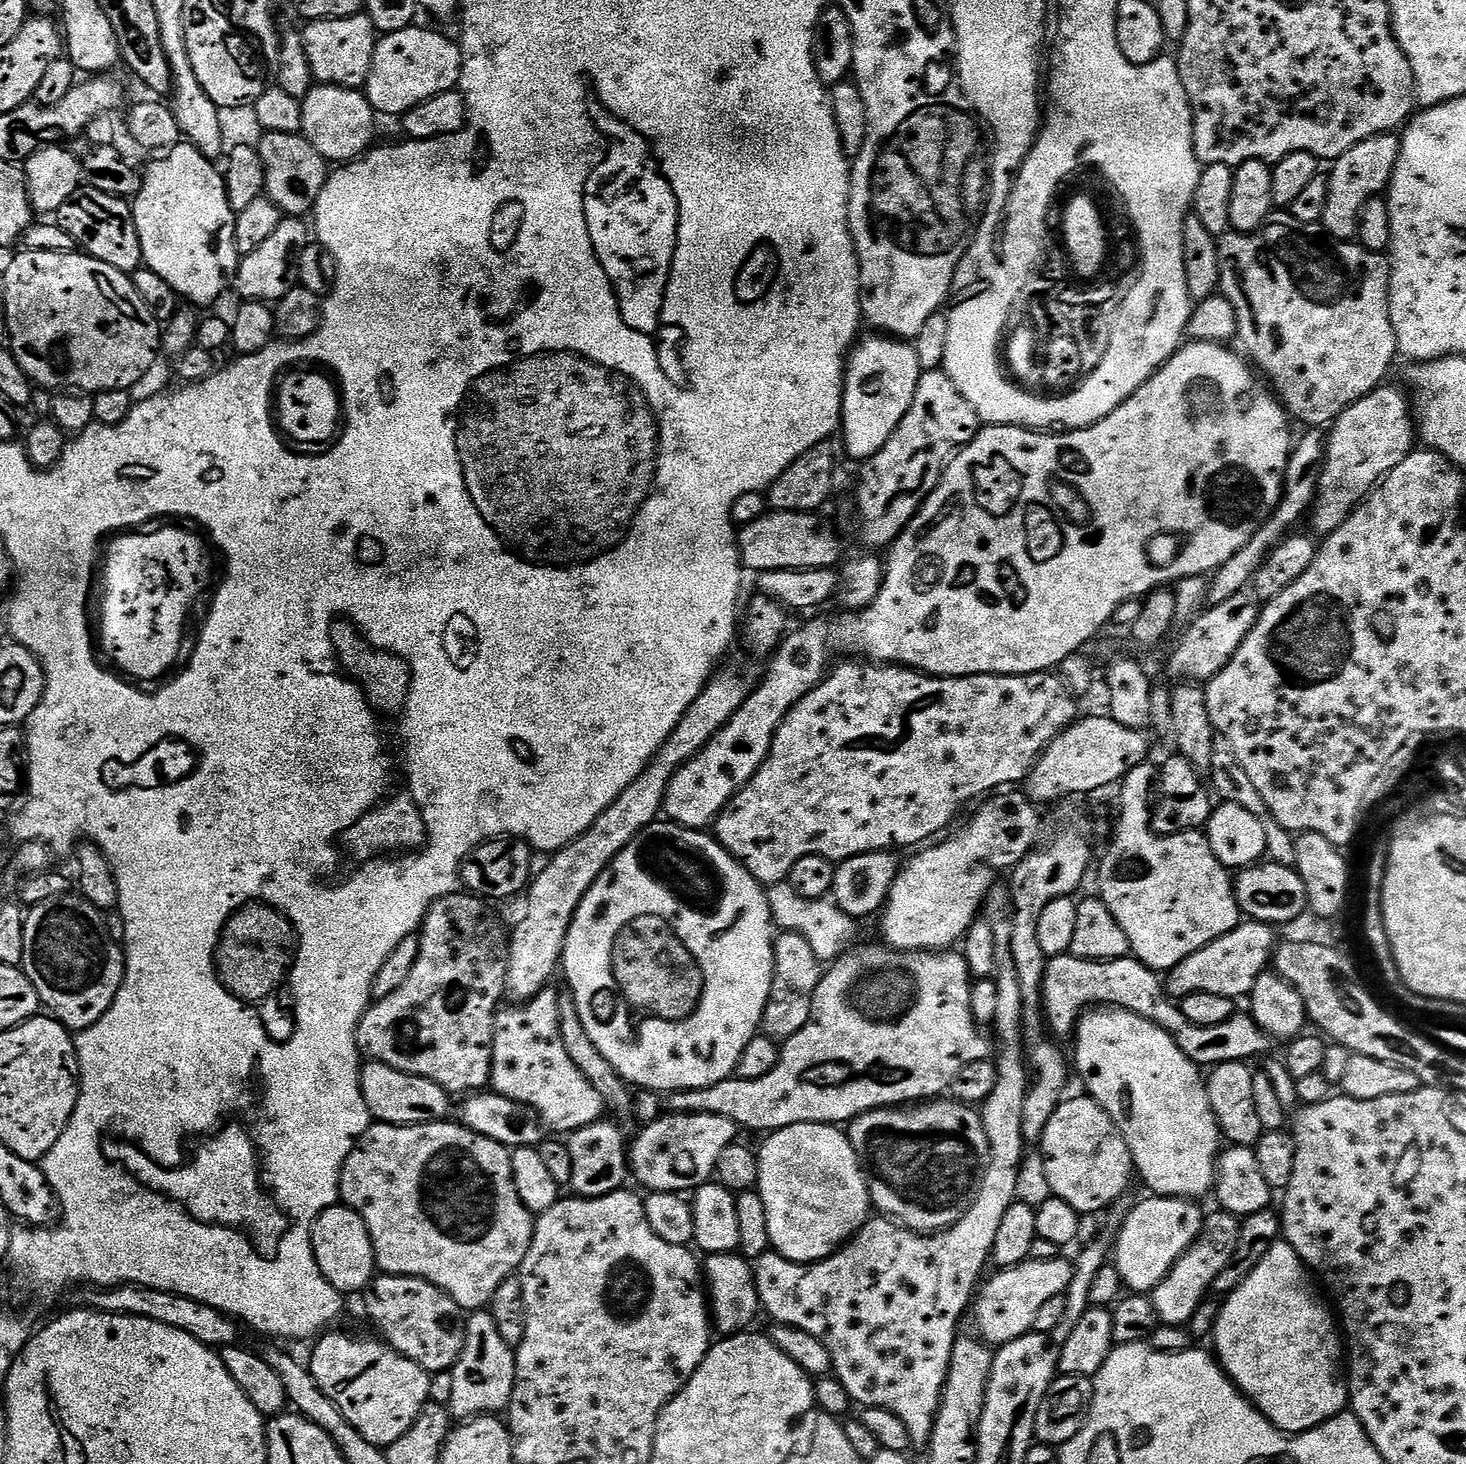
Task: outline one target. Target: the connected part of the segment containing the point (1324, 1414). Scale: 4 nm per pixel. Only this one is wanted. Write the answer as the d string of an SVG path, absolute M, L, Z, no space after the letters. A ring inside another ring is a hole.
M1283 1238L1277 1240L1274 1246L1270 1246L1270 1250L1266 1250L1266 1258L1262 1258L1262 1262L1258 1262L1258 1266L1254 1266L1254 1270L1233 1292L1227 1293L1225 1300L1221 1303L1220 1317L1214 1333L1214 1341L1216 1340L1214 1352L1218 1357L1220 1367L1232 1379L1232 1383L1248 1397L1248 1401L1284 1434L1299 1434L1308 1432L1312 1428L1319 1428L1327 1420L1332 1420L1334 1417L1341 1415L1350 1404L1346 1383L1346 1344L1342 1339L1342 1332L1338 1327L1338 1320L1333 1309L1331 1307L1328 1309L1318 1297L1311 1296L1308 1293L1312 1288L1311 1278L1313 1279L1309 1269L1294 1250L1294 1246L1290 1246L1288 1241Z

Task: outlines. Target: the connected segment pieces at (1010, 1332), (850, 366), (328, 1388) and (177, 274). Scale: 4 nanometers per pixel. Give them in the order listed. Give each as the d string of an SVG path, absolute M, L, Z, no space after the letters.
M1057 1258L1055 1260L1023 1260L1021 1264L1015 1264L1012 1268L1001 1268L995 1274L989 1275L983 1286L979 1289L974 1300L974 1312L976 1308L976 1328L981 1340L989 1346L1003 1346L1012 1340L1017 1340L1028 1335L1034 1329L1034 1318L1038 1318L1038 1309L1049 1298L1058 1298L1065 1295L1070 1286L1073 1261L1071 1259Z
M872 334L857 339L854 347L846 357L844 370L844 411L842 413L842 437L844 436L844 448L850 455L858 459L858 462L868 460L886 442L890 442L890 434L898 430L902 418L906 418L906 410L914 402L914 390L918 390L920 373L922 371L918 362L918 354L915 347L907 339L893 338L887 334Z
M331 1332L321 1335L315 1341L316 1349L312 1352L312 1360L310 1359L314 1382L318 1382L322 1394L326 1394L326 1398L330 1398L330 1402L334 1402L338 1410L342 1410L342 1418L346 1418L346 1422L350 1422L350 1426L354 1426L354 1430L358 1430L358 1434L366 1438L366 1442L381 1446L398 1442L398 1438L402 1438L402 1434L406 1434L406 1430L414 1426L424 1405L429 1403L429 1373L379 1339L355 1340L344 1332Z
M181 142L176 144L173 148L161 151L159 155L152 160L148 165L142 168L142 182L140 192L134 197L134 203L132 204L132 217L136 223L136 229L138 230L138 238L140 239L140 245L142 246L142 254L144 255L143 263L150 270L154 270L154 274L158 274L158 278L162 278L167 284L172 287L177 297L189 300L192 304L212 304L224 291L233 287L236 279L236 268L241 262L241 255L238 249L236 249L236 212L230 206L228 201L228 195L226 194L226 186L224 185L224 177L221 169L216 168L207 160L205 153L201 149L196 148L193 144L187 142Z

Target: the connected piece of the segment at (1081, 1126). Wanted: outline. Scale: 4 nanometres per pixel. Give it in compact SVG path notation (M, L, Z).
M1079 1094L1073 1098L1065 1099L1064 1103L1054 1110L1054 1118L1046 1122L1046 1130L1043 1138L1038 1142L1038 1152L1044 1158L1046 1175L1049 1178L1050 1190L1062 1202L1070 1202L1074 1210L1083 1213L1103 1213L1111 1209L1117 1200L1125 1195L1128 1183L1134 1180L1134 1165L1132 1155L1122 1138L1122 1134L1116 1129L1116 1124L1102 1110L1097 1100L1093 1100L1087 1094Z

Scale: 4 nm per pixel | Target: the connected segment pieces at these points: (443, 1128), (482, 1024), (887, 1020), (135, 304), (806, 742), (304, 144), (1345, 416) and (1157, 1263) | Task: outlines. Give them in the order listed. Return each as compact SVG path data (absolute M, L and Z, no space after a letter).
M433 1122L430 1124L382 1124L373 1123L372 1127L362 1133L359 1140L356 1141L354 1150L350 1150L350 1154L346 1158L346 1162L340 1171L340 1200L349 1208L353 1208L355 1212L366 1222L366 1230L370 1234L370 1242L374 1250L374 1258L376 1259L377 1269L381 1273L390 1276L413 1276L414 1278L422 1278L426 1282L430 1282L434 1286L438 1286L438 1290L442 1290L446 1294L450 1294L450 1298L454 1298L454 1302L458 1302L458 1306L467 1310L469 1313L479 1312L487 1309L491 1305L494 1298L494 1290L498 1290L498 1286L502 1286L502 1282L506 1282L506 1278L517 1275L519 1273L522 1262L526 1258L526 1254L530 1250L530 1242L532 1235L536 1229L536 1221L533 1212L522 1202L522 1198L518 1198L518 1190L514 1186L514 1178L512 1177L512 1152L507 1148L503 1148L498 1142L494 1142L490 1138L486 1138L477 1132L471 1132L470 1129L464 1127L459 1122Z
M461 890L436 900L428 907L428 913L424 916L424 923L418 929L420 949L418 950L418 962L414 962L414 970L410 970L406 982L394 990L394 994L386 994L386 998L375 1001L365 1012L356 1028L356 1047L359 1048L361 1057L377 1064L385 1064L394 1070L402 1070L406 1074L414 1074L442 1086L449 1094L471 1094L489 1087L492 1078L492 1039L496 1033L496 1014L505 999L508 987L508 942L509 929L504 929L504 924L492 913L493 905L487 899L475 894L469 894Z
M877 942L877 944L864 944L861 948L855 948L855 946L849 947L839 958L831 961L827 965L826 971L821 975L818 982L818 990L814 990L814 998L812 999L812 1013L810 1018L806 1022L806 1026L802 1026L802 1030L798 1030L798 1034L794 1034L794 1038L783 1041L780 1057L778 1058L778 1066L774 1066L774 1070L770 1070L770 1074L764 1075L763 1078L754 1078L753 1080L741 1080L739 1078L725 1078L722 1082L711 1086L701 1086L699 1088L690 1088L687 1092L649 1092L647 1090L640 1090L635 1093L634 1096L634 1116L635 1119L640 1119L641 1125L652 1124L655 1120L660 1119L661 1116L670 1116L673 1114L691 1114L694 1112L706 1112L708 1114L718 1114L719 1116L726 1116L733 1120L737 1126L741 1129L753 1128L756 1132L762 1132L761 1134L769 1134L778 1131L780 1128L794 1126L798 1123L814 1123L814 1124L831 1124L833 1126L844 1126L849 1122L856 1119L856 1117L866 1114L867 1112L874 1111L875 1108L890 1108L893 1106L904 1106L909 1102L928 1102L933 1098L940 1098L945 1095L951 1089L954 1078L958 1078L958 1073L966 1066L970 1066L970 1062L978 1062L979 1060L989 1059L994 1052L994 1040L991 1035L988 1036L987 1031L982 1030L981 1025L976 1023L974 1014L972 1013L972 1007L970 1006L970 994L972 993L972 985L974 983L974 977L971 972L968 971L968 964L963 958L963 955L956 950L937 950L934 952L907 952L901 948L889 948L887 944L883 942Z
M20 250L20 253L8 264L8 269L4 272L4 320L8 323L7 343L12 349L14 358L18 366L32 381L33 385L49 390L68 389L77 393L95 394L106 390L135 389L135 384L151 370L156 364L156 355L162 352L162 324L161 321L150 314L146 302L138 294L138 290L132 285L132 277L127 272L120 272L114 266L106 262L96 260L93 256L85 254L83 251L72 252L30 252Z
M850 662L837 663L817 688L810 690L806 698L802 698L788 711L772 739L764 764L716 818L714 825L716 839L729 854L740 861L742 867L758 884L771 886L785 883L792 875L794 862L810 854L818 854L833 862L839 862L867 852L897 850L896 848L904 848L907 844L920 846L939 837L941 835L939 832L959 814L963 804L976 799L979 801L1005 786L1019 785L1016 784L1019 780L1020 783L1027 781L1037 758L1044 753L1050 741L1060 732L1066 731L1078 716L1077 697L1067 683L1061 677L1059 680L1051 671L1031 672L1025 676L930 676L914 668L897 666L894 663L846 663Z
M264 132L258 151L264 167L264 191L288 218L304 218L315 209L318 194L330 175L329 161L325 160L314 146L300 134Z
M1381 386L1366 394L1330 425L1332 433L1329 431L1326 436L1328 449L1324 452L1324 469L1320 475L1316 503L1310 512L1310 520L1312 518L1312 524L1321 532L1321 537L1326 538L1338 530L1338 526L1350 518L1352 511L1363 502L1365 496L1405 460L1417 443L1418 432L1414 427L1414 408L1409 393L1403 387L1388 387Z
M1155 1194L1147 1197L1141 1204L1137 1203L1132 1209L1132 1213L1125 1216L1119 1225L1120 1237L1117 1235L1114 1240L1114 1263L1116 1269L1120 1271L1120 1276L1124 1280L1125 1289L1136 1294L1148 1294L1152 1289L1166 1278L1168 1271L1182 1258L1182 1254L1198 1239L1204 1230L1206 1219L1205 1209L1200 1209L1195 1199L1183 1196L1157 1196Z

